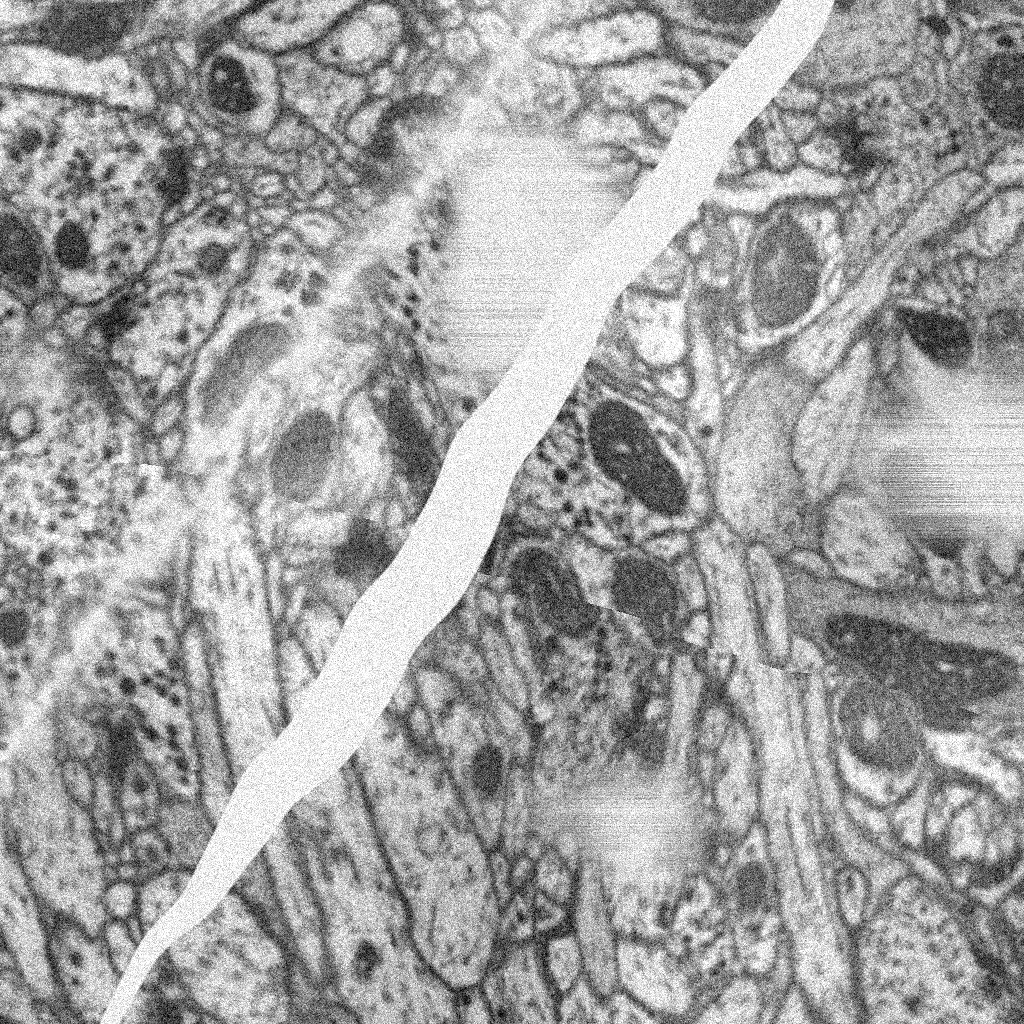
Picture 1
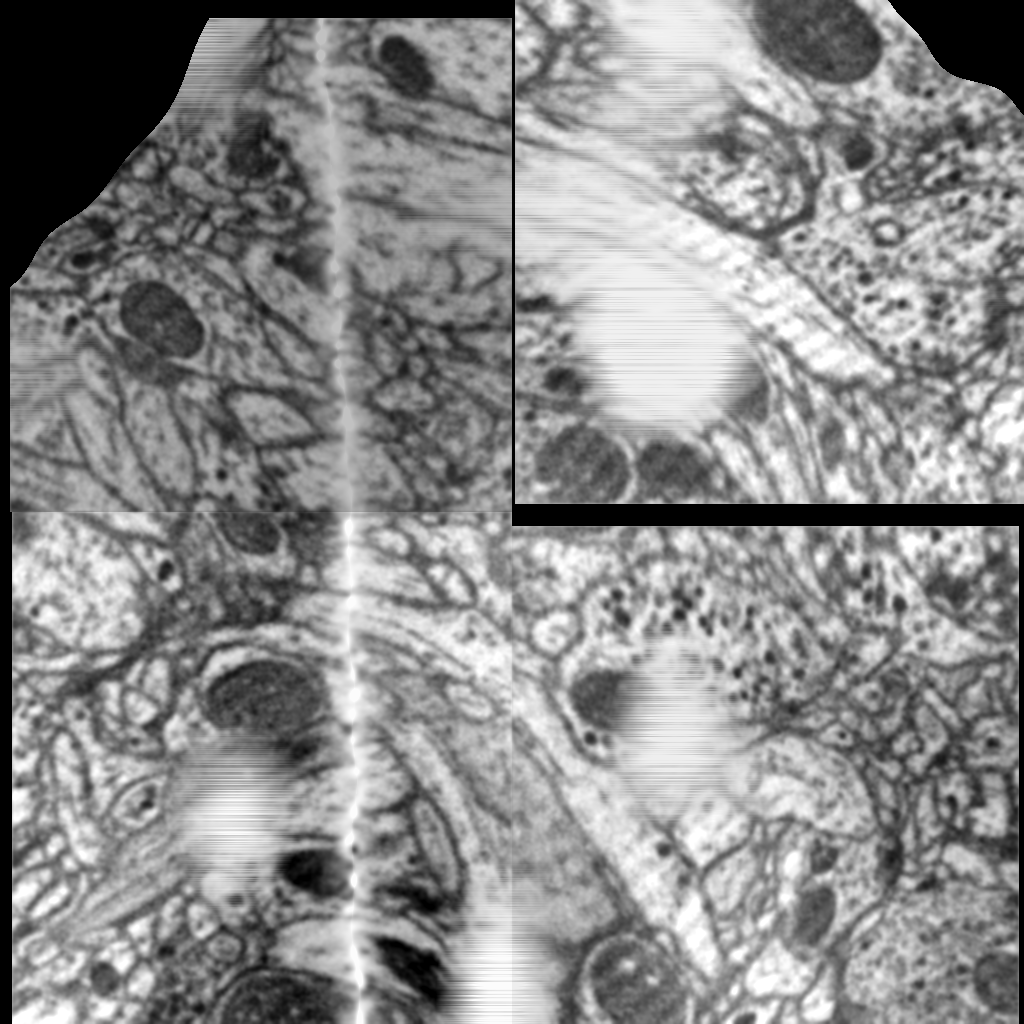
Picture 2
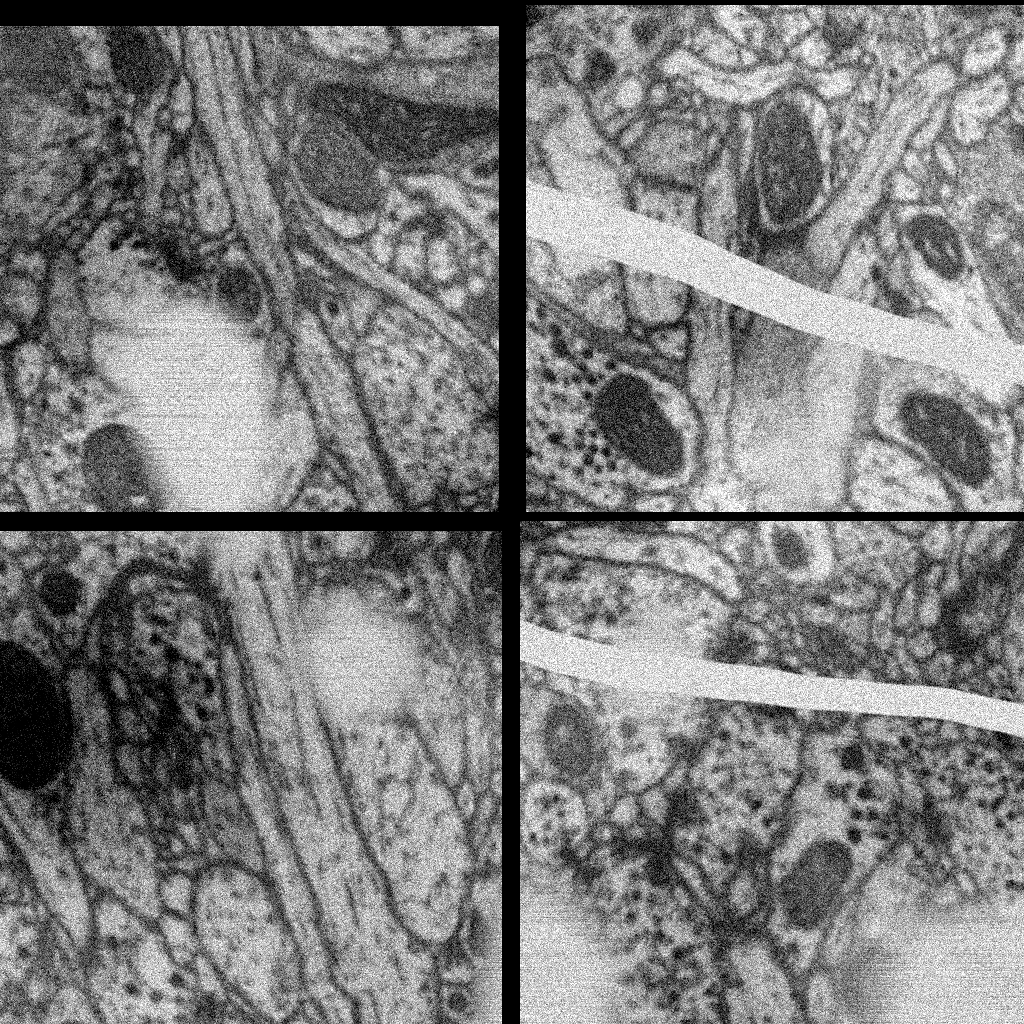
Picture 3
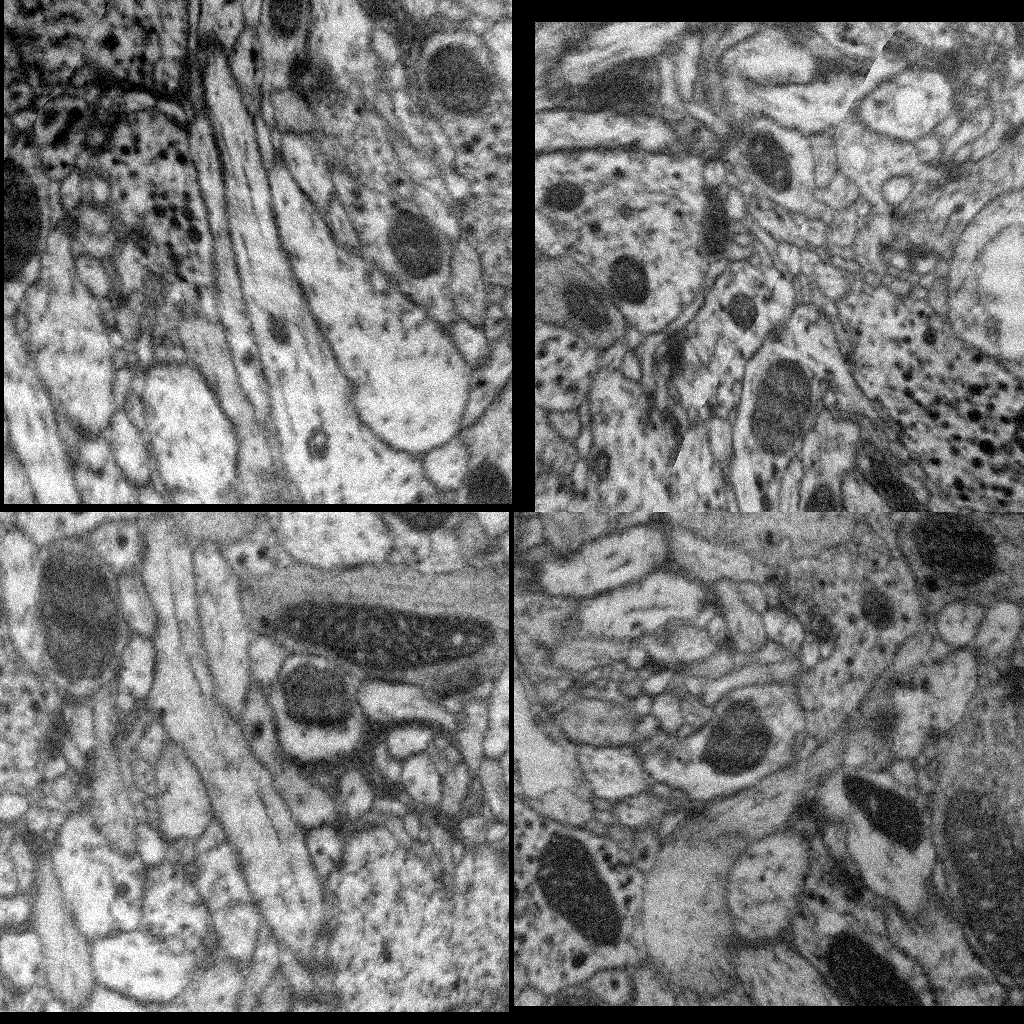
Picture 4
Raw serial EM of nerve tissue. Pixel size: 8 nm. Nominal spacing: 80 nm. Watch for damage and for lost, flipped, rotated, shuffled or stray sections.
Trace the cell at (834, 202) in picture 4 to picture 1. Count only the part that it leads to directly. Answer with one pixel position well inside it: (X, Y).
(290, 134)

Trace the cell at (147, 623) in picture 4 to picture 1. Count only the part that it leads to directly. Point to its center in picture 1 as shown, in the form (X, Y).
(690, 579)

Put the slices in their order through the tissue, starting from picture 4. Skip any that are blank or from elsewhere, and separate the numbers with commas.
4, 1, 3, 2

